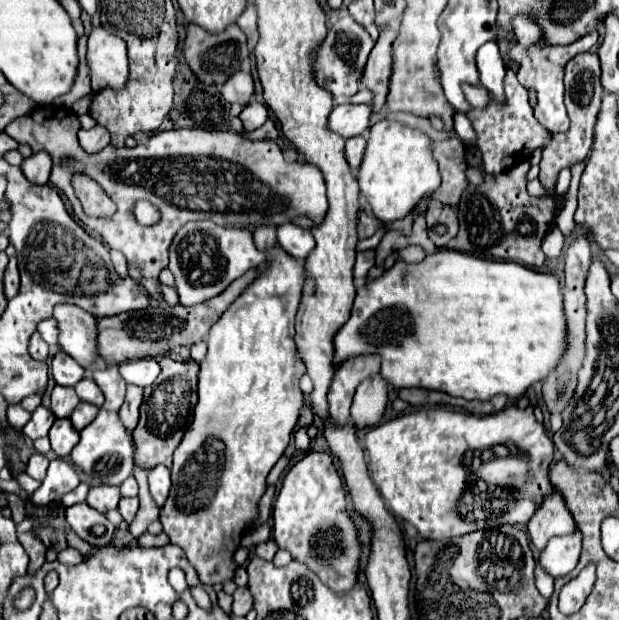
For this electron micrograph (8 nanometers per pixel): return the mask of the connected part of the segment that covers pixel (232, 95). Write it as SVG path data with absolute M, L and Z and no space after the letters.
M238 72L234 78L230 78L222 88L220 94L226 98L226 102L242 104L246 106L254 94L254 80L248 72Z

